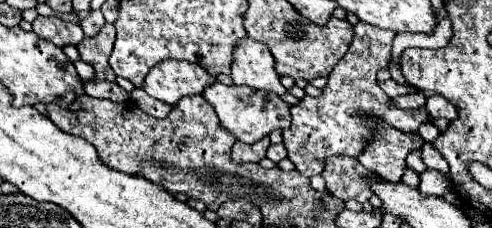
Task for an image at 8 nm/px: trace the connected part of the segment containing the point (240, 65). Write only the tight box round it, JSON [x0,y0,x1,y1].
[231,38,287,96]

